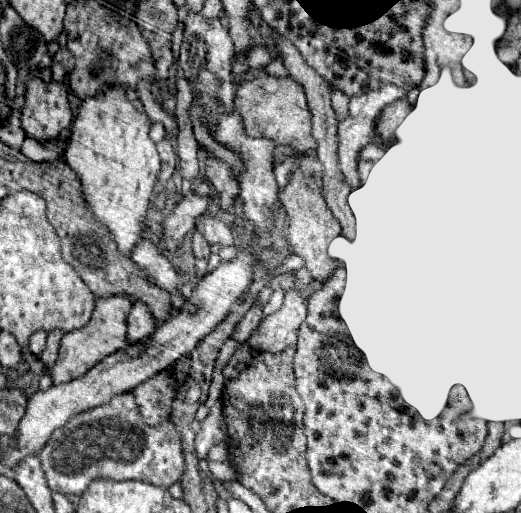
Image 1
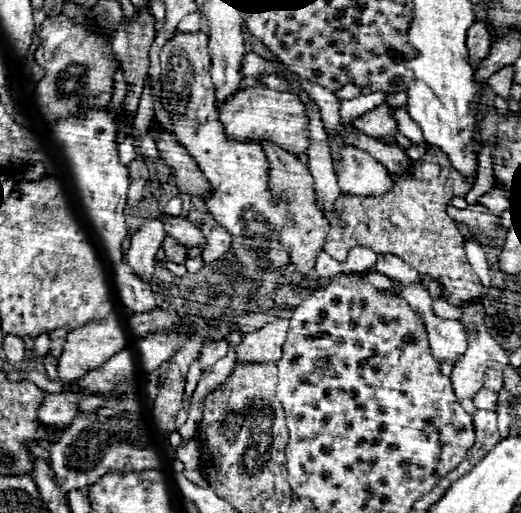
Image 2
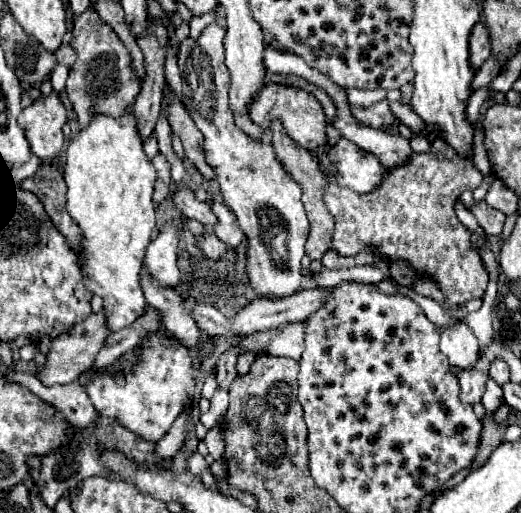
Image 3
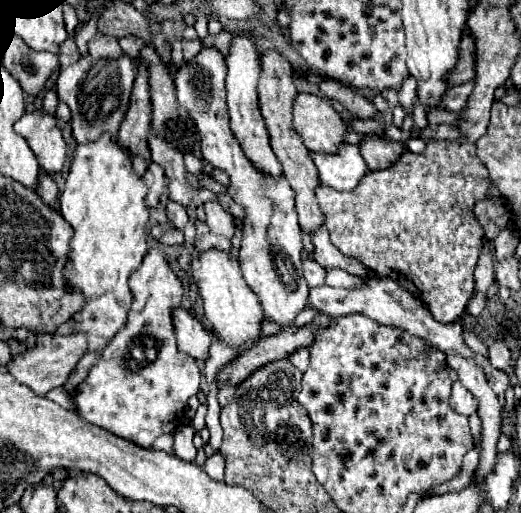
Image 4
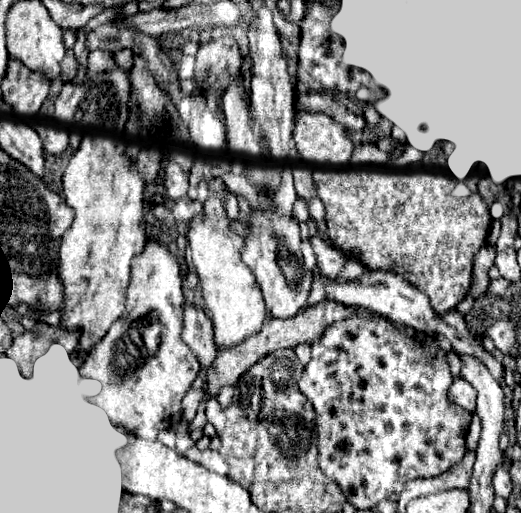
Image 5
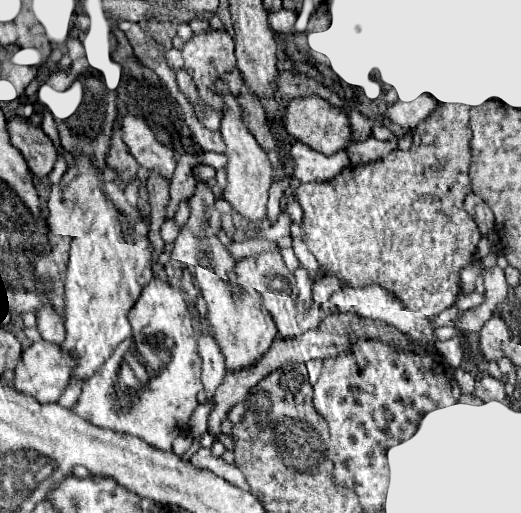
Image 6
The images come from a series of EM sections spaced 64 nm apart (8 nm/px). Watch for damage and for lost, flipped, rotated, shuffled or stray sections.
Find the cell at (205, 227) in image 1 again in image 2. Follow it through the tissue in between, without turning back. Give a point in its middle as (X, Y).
(187, 234)

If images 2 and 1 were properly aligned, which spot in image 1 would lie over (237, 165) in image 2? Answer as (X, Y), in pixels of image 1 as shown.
(254, 157)

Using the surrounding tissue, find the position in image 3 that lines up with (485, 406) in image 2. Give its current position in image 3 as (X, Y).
(494, 402)

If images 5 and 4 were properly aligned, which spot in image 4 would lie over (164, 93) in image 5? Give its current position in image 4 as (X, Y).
(166, 77)

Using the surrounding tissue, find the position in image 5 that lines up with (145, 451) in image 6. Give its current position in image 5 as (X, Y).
(134, 442)

